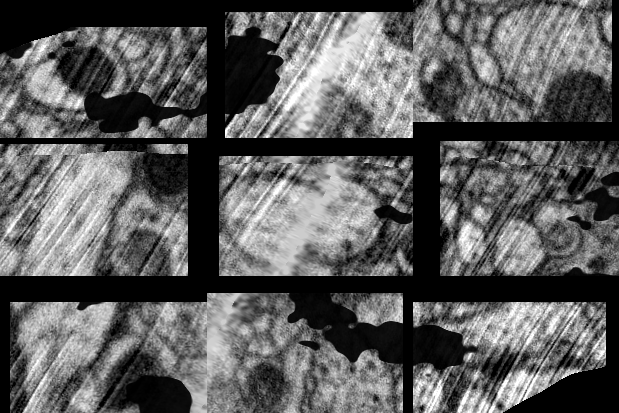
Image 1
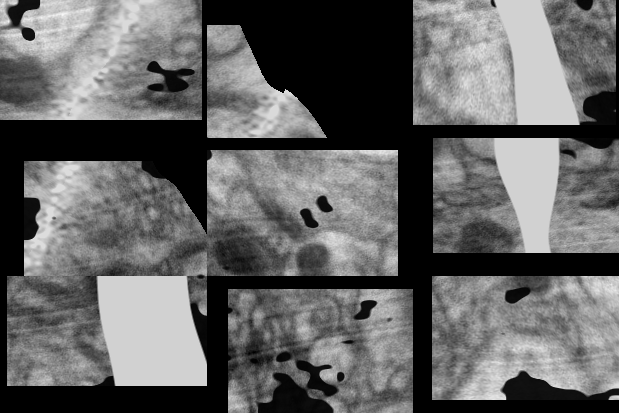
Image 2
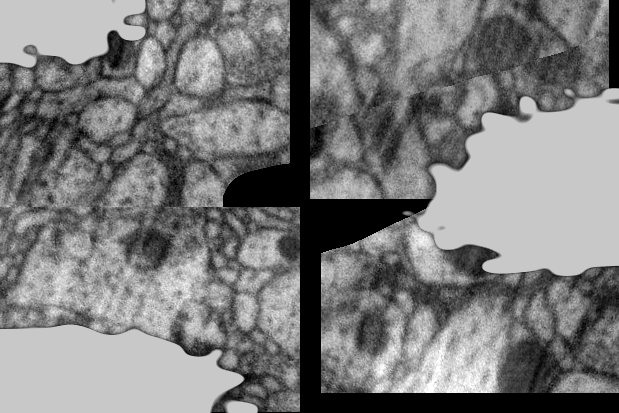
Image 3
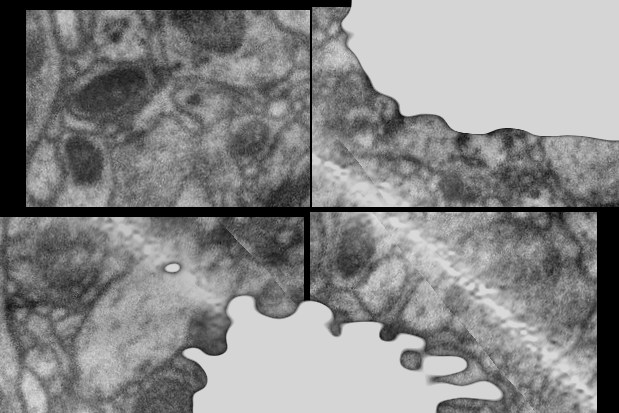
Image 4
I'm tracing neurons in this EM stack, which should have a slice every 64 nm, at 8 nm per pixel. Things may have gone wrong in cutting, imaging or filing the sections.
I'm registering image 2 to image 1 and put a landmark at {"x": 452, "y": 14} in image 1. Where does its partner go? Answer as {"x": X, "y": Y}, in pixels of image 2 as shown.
{"x": 490, "y": 196}

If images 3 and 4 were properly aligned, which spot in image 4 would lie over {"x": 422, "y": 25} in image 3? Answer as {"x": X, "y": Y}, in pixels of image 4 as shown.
{"x": 88, "y": 360}

